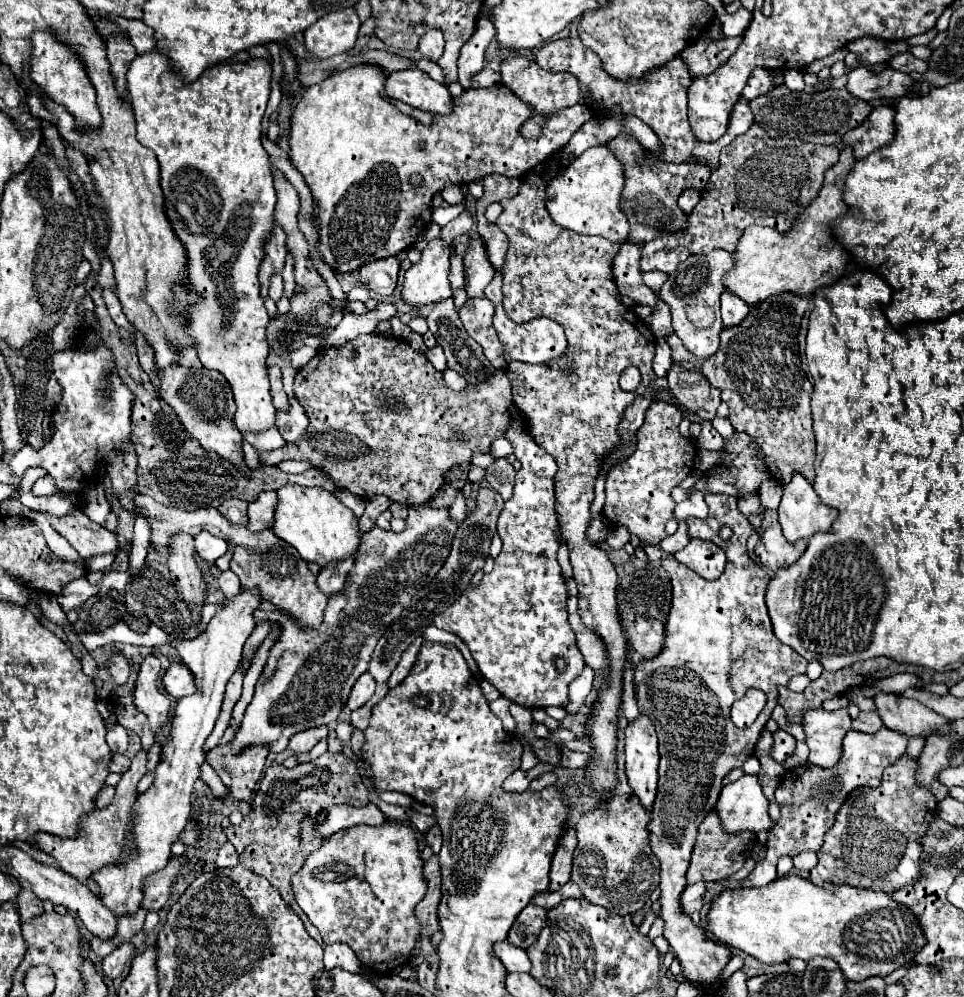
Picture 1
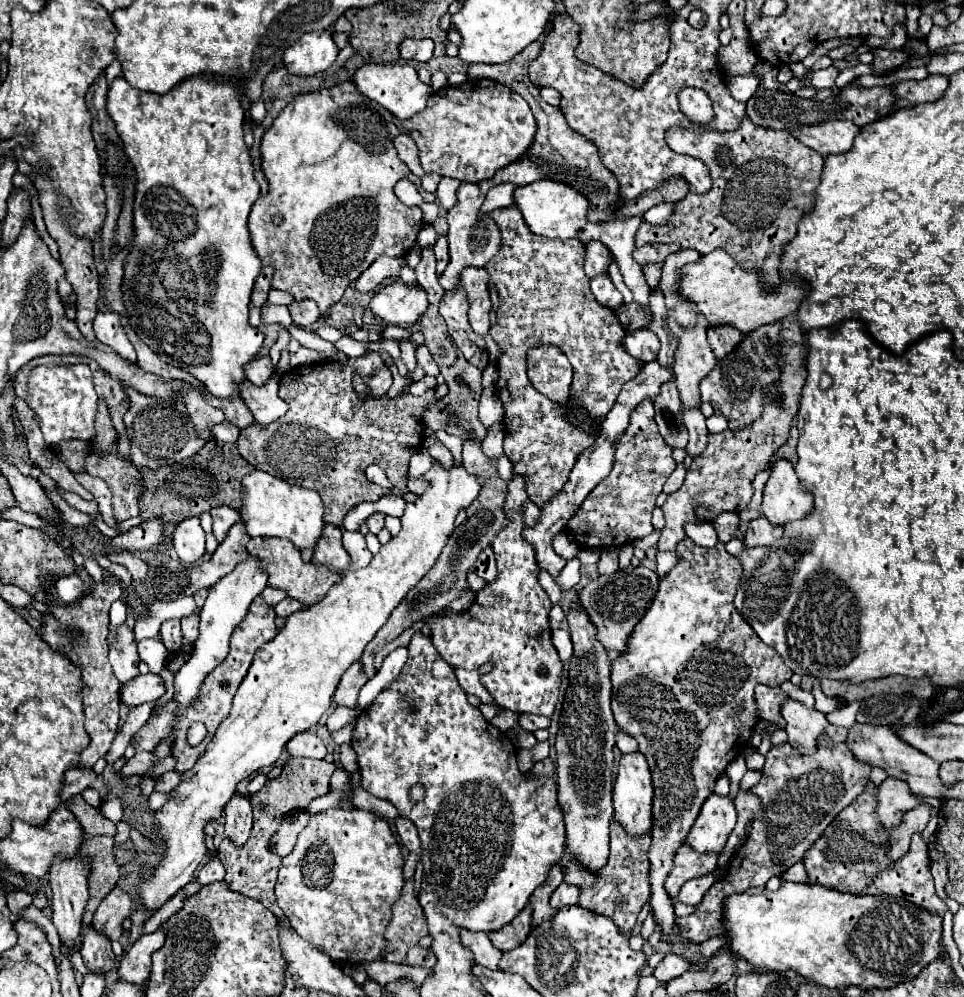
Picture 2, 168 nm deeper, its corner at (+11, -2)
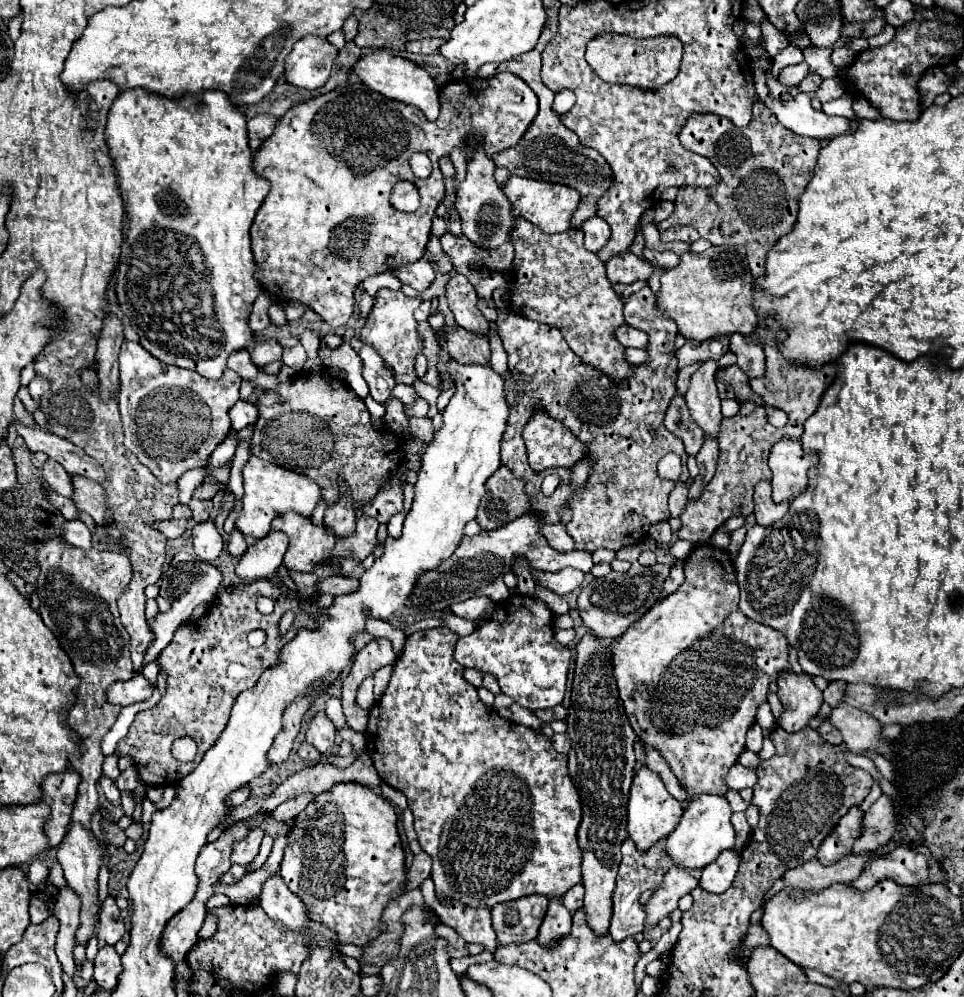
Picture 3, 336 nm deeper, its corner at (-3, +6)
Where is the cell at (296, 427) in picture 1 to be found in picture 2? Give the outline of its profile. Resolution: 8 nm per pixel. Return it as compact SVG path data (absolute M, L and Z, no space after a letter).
M271 376L269 384L261 388L251 382L241 384L241 396L261 426L279 420L287 412L287 404L277 396L277 388L279 388L277 376Z

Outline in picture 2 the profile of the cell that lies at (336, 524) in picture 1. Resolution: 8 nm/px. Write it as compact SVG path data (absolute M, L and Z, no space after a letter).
M255 470L253 474L243 478L243 508L241 518L247 524L249 536L277 536L287 538L295 544L297 550L311 548L315 550L317 540L323 534L325 520L323 520L323 502L315 490L307 490L301 486L287 484L267 472Z

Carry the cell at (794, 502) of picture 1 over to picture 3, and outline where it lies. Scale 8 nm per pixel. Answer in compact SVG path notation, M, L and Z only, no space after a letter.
M783 438L769 452L769 468L773 472L773 502L793 500L807 488L807 470L815 466L813 458L803 452L799 440Z

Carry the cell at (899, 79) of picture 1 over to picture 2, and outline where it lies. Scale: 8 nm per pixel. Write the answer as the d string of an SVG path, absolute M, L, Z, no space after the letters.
M927 76L925 80L905 80L891 86L893 96L905 98L911 104L935 102L947 88L947 76Z

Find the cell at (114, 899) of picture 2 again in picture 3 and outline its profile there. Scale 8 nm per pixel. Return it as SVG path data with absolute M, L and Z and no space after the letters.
M107 898L103 904L101 904L101 912L99 912L99 934L97 934L97 940L99 940L99 948L103 946L115 946L123 934L125 934L125 924L123 924L123 918L119 916L119 908L115 904L115 898Z

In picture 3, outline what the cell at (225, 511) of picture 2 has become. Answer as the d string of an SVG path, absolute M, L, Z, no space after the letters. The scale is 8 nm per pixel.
M233 530L233 532L231 532L231 536L229 536L229 542L227 542L227 550L229 550L229 554L231 554L233 558L239 558L239 556L247 550L245 536Z

